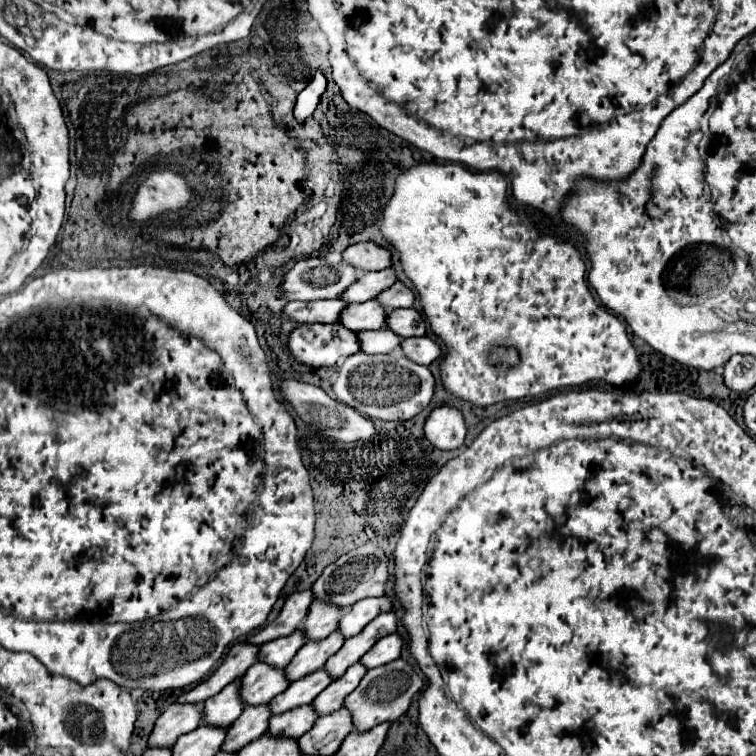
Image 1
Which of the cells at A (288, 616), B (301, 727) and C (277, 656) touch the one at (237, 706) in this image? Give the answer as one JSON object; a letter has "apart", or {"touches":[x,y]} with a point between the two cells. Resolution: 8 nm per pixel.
{"A":"apart","B":"apart","C":"apart"}

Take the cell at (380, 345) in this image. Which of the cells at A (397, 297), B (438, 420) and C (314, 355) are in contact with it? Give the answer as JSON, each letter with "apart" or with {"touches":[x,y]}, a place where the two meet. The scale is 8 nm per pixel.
{"A":"apart","B":"apart","C":{"touches":[358,340]}}

